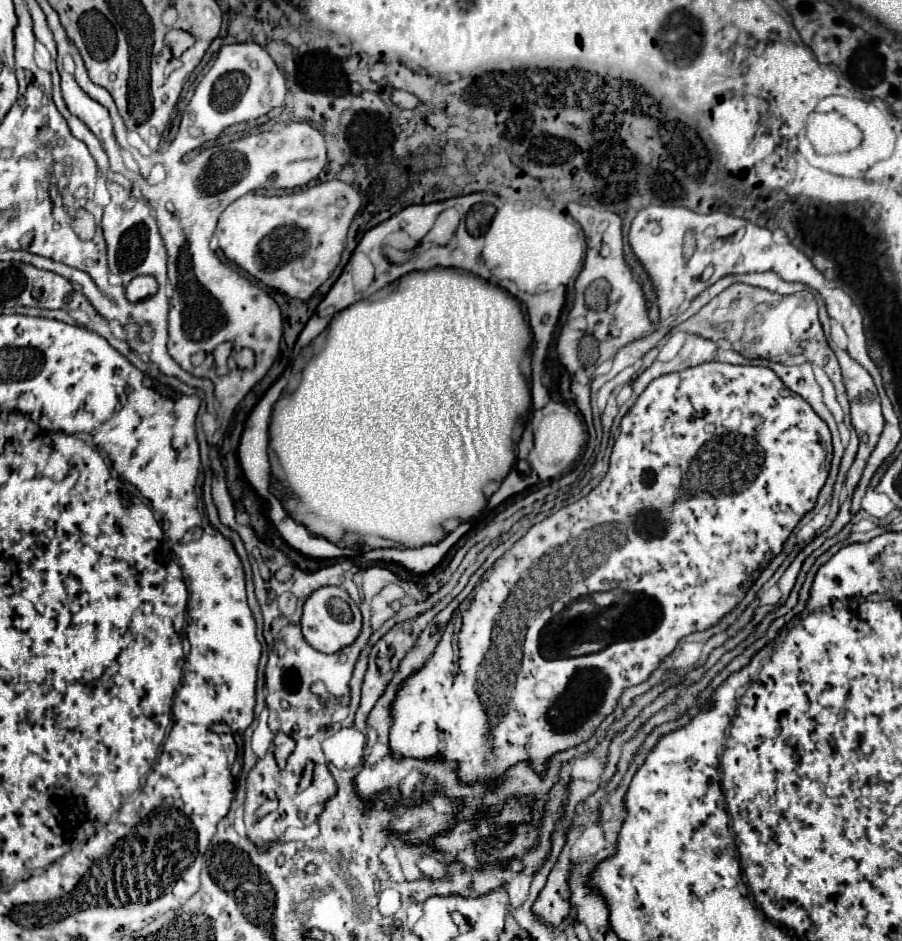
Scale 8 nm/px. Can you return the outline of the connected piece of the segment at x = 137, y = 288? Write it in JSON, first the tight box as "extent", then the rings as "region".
{"extent":[126,277,158,303],"region":[[[134,277],[128,285],[126,285],[126,297],[128,301],[136,303],[142,301],[146,297],[152,297],[158,291],[158,283],[152,277]]]}

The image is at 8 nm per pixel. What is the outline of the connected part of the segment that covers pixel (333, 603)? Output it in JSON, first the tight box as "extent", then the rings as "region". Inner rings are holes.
{"extent":[300,585,362,653],"region":[[[326,585],[326,587],[312,591],[312,595],[306,599],[300,625],[302,625],[304,639],[314,649],[322,653],[336,653],[358,637],[360,627],[362,627],[362,615],[360,615],[358,605],[350,599],[350,595],[342,587]]]}

